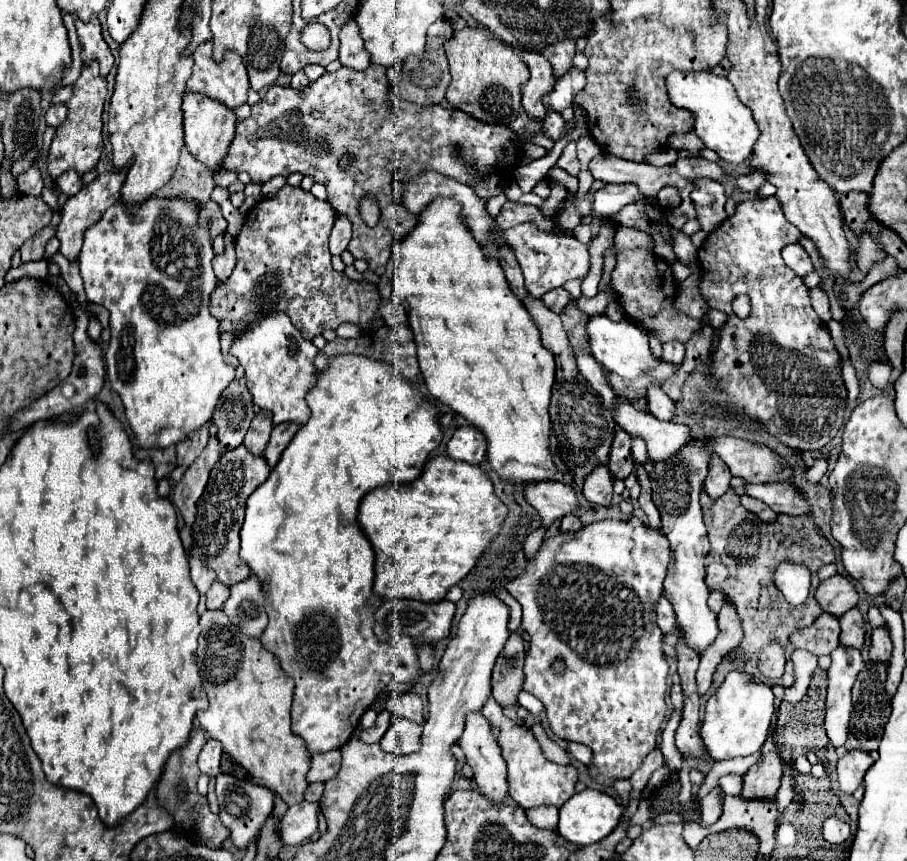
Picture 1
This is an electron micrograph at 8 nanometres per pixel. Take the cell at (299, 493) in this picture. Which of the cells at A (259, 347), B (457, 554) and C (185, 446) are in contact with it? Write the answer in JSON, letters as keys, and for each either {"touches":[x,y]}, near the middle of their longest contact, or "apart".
{"A":{"touches":[306,400]},"B":{"touches":[365,533]},"C":"apart"}

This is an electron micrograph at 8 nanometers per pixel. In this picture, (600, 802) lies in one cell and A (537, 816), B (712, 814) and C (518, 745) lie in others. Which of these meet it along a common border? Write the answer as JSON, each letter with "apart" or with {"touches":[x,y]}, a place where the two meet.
{"A":{"touches":[558,818]},"B":"apart","C":{"touches":[567,800]}}

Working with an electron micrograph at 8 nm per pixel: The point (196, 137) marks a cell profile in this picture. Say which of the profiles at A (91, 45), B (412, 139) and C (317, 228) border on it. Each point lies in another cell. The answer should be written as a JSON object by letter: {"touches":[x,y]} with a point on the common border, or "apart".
{"A":"apart","B":{"touches":[229,146]},"C":"apart"}

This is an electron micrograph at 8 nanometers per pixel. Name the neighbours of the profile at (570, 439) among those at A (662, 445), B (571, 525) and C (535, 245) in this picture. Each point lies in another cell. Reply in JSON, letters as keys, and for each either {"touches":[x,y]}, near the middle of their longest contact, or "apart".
{"A":{"touches":[614,420]},"B":"apart","C":{"touches":[534,296]}}

